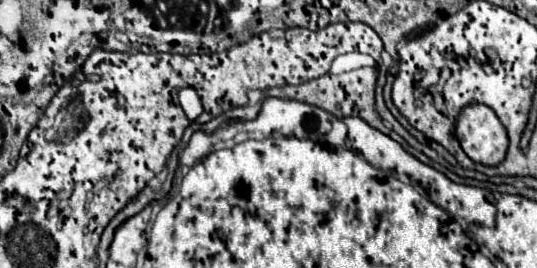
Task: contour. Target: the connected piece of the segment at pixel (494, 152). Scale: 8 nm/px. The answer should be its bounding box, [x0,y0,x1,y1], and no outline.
[455,104,509,166]

